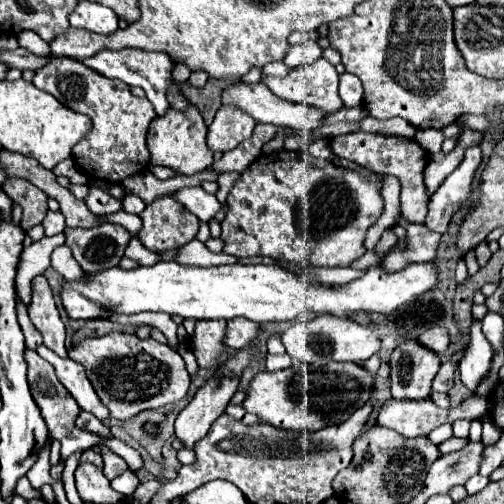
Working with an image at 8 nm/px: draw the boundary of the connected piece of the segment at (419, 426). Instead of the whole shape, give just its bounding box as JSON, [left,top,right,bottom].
[377,398,441,438]

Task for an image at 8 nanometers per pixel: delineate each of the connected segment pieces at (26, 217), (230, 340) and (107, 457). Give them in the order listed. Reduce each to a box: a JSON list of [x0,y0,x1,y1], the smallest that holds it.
[[3,180,47,230],[227,318,259,348],[99,444,127,480]]

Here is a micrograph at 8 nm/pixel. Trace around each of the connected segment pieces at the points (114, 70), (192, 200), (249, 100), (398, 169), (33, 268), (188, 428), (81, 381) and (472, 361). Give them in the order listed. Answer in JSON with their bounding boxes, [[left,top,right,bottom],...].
[[83,48,173,116],[175,188,221,222],[221,82,325,132],[331,132,429,224],[15,232,65,304],[175,378,239,450],[37,346,109,420],[459,322,493,392]]

